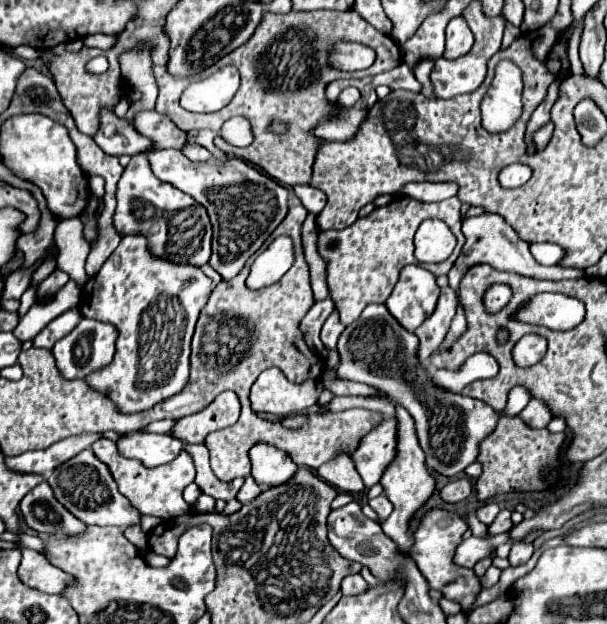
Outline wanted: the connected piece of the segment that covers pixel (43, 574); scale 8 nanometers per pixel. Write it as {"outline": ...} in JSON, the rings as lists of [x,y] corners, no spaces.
{"outline":[[[22,549],[22,563],[18,575],[28,587],[44,593],[64,593],[64,589],[74,583],[72,575],[54,567],[42,553],[32,549]]]}

